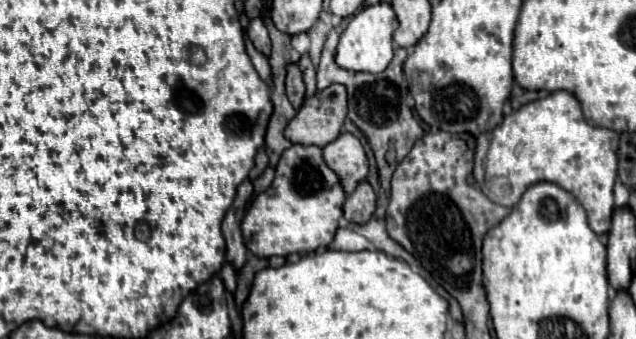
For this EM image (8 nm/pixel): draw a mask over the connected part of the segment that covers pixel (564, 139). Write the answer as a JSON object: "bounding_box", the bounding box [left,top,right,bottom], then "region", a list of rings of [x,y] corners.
{"bounding_box":[474,91,618,235],"region":[[[556,91],[520,107],[516,113],[504,117],[498,127],[478,135],[474,179],[488,199],[504,207],[514,207],[522,193],[538,181],[556,183],[570,191],[586,209],[592,231],[604,235],[610,229],[614,209],[612,187],[618,169],[616,149],[616,131],[588,125],[582,117],[578,99],[568,91]]]}

